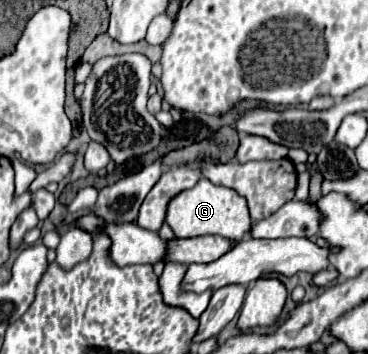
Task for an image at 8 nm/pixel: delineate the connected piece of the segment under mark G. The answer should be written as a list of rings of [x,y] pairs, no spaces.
[[[200,179],[192,189],[182,191],[168,203],[166,223],[172,227],[178,239],[190,239],[200,235],[220,235],[234,243],[242,241],[244,235],[252,229],[252,219],[248,215],[246,199],[228,187],[210,183],[208,179]]]

